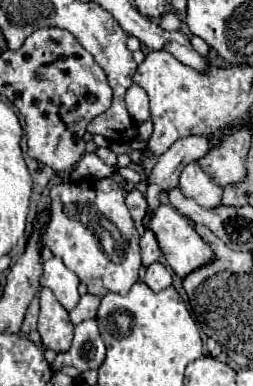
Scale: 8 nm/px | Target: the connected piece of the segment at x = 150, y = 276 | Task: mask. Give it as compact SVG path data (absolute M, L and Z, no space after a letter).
M152 263L152 267L146 269L144 283L146 283L152 291L162 291L162 289L166 289L166 287L172 285L172 273L166 269L166 265L162 265L162 263Z

